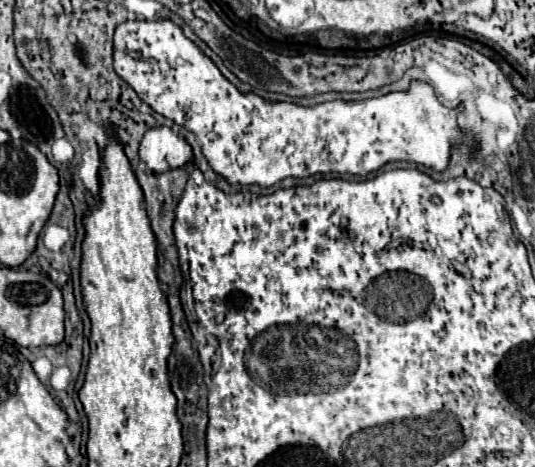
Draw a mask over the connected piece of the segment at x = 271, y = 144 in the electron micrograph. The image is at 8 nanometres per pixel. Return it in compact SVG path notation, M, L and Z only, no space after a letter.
M163 19L163 21L125 21L121 25L117 25L115 29L115 39L113 39L113 45L115 45L115 53L113 53L113 67L115 67L115 73L127 81L135 93L157 113L165 115L167 119L173 119L175 123L183 125L185 129L193 131L201 143L201 149L203 149L203 155L207 157L209 165L213 167L215 173L223 175L229 183L243 183L243 185L253 185L257 183L259 187L273 187L275 183L287 179L287 177L309 177L309 175L315 175L315 173L351 173L351 175L369 175L369 173L375 173L379 171L385 163L391 163L391 161L413 161L413 163L419 163L419 165L425 165L425 167L431 167L435 171L445 171L447 163L449 163L449 151L451 151L451 145L457 145L465 139L465 135L457 129L457 115L461 111L459 109L447 109L445 105L441 105L433 93L433 89L427 85L427 83L419 83L419 81L413 81L411 89L407 92L391 92L386 94L385 97L379 97L379 99L367 99L367 101L357 101L357 103L345 103L345 101L329 101L329 103L323 103L323 105L315 105L315 107L299 107L299 105L293 105L293 103L269 103L269 101L263 101L261 97L253 95L253 93L239 93L223 75L221 71L215 67L215 63L211 59L207 59L197 47L193 41L189 41L183 31L169 19Z

